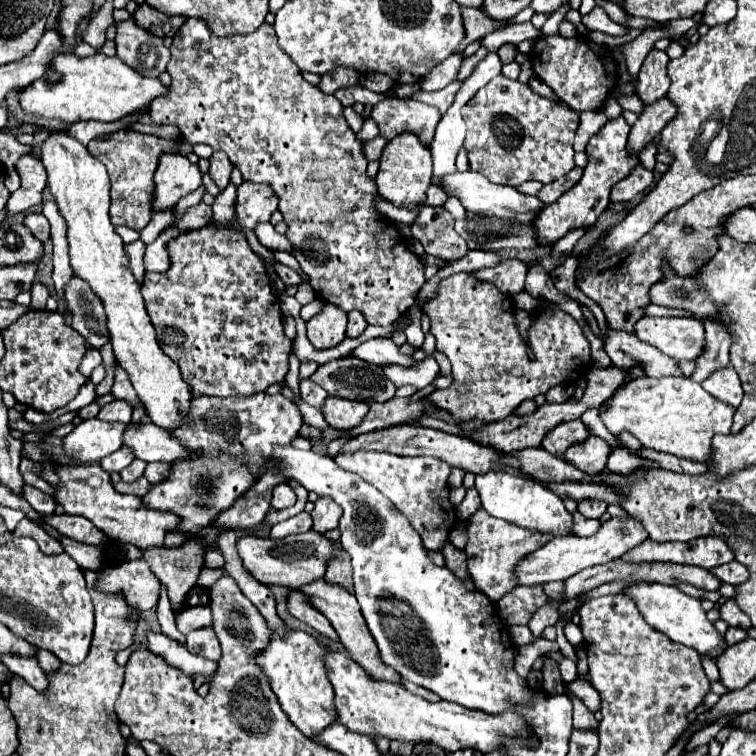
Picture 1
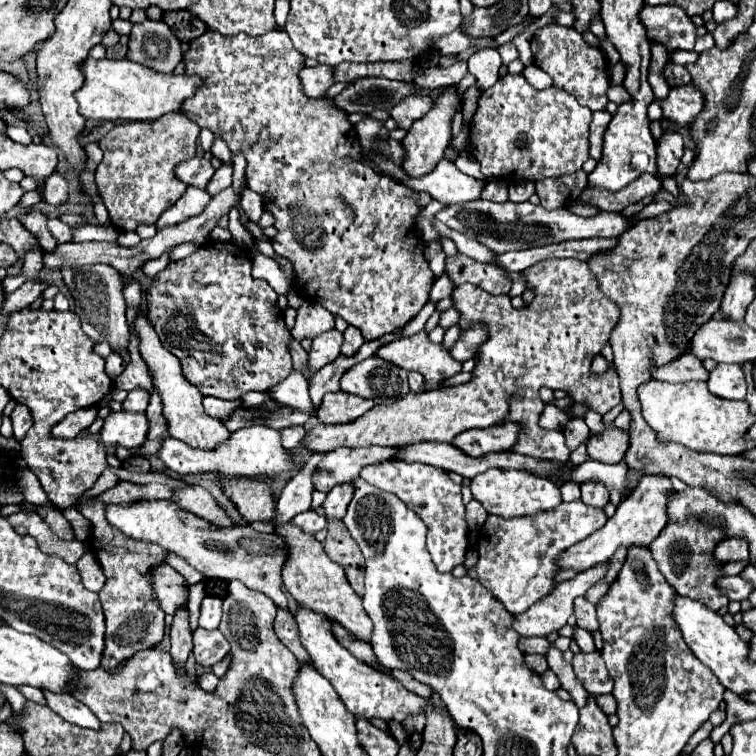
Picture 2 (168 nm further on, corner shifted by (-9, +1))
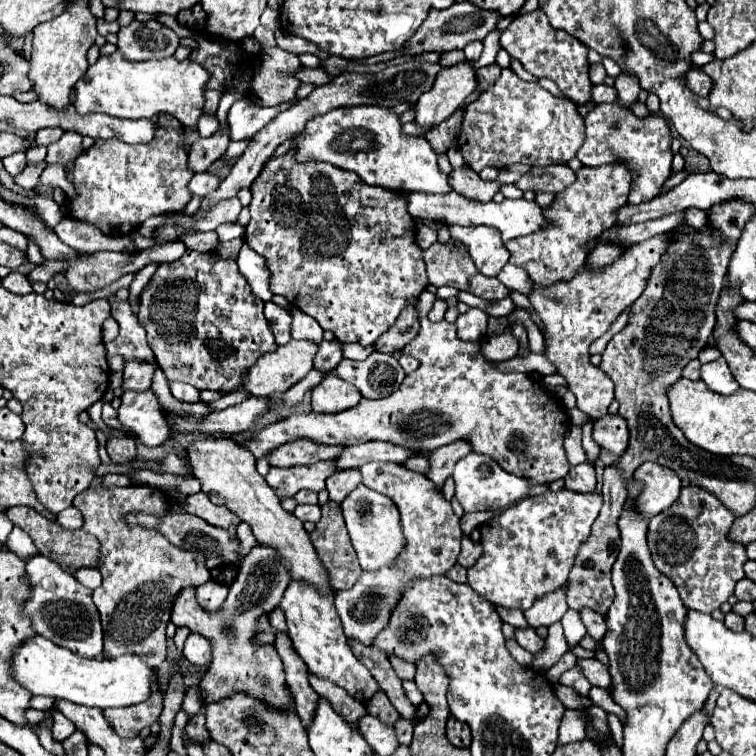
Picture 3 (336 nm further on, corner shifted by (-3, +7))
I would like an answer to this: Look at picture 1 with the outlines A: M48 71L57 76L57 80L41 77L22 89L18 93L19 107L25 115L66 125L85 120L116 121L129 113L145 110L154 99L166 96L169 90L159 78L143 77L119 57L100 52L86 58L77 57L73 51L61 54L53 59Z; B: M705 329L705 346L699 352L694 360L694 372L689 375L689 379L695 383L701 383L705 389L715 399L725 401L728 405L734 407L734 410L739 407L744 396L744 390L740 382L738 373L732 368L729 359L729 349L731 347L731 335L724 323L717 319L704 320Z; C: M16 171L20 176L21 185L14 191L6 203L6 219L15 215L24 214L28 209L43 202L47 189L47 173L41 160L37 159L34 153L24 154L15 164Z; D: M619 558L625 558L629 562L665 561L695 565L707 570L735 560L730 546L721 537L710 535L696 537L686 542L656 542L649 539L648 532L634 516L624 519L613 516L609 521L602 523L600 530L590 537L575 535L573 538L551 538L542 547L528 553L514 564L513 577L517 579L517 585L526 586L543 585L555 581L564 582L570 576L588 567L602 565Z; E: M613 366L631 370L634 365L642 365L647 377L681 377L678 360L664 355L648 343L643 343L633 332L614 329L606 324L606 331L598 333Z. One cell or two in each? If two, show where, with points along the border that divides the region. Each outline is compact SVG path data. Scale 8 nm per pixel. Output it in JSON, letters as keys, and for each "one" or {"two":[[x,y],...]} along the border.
{"A":"one","B":{"two":[[730,366],[716,370],[702,383]]},"C":"one","D":{"two":[[648,538],[646,537],[630,548],[622,557]]},"E":"one"}

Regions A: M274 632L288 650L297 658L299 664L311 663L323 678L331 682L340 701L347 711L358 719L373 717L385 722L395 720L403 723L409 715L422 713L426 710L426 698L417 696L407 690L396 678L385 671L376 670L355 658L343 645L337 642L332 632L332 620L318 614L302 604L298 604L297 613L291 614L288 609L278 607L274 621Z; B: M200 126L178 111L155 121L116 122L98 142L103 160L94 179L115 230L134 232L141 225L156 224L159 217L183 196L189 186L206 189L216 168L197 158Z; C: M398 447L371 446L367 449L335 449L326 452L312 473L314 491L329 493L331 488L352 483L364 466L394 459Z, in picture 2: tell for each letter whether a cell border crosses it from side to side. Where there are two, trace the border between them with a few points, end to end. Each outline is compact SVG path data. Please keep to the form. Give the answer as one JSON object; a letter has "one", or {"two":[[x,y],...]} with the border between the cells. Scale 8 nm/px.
{"A":{"two":[[294,615],[300,642],[308,654],[310,662]]},"B":{"two":[[194,157],[182,161],[173,171],[187,187]]},"C":"one"}

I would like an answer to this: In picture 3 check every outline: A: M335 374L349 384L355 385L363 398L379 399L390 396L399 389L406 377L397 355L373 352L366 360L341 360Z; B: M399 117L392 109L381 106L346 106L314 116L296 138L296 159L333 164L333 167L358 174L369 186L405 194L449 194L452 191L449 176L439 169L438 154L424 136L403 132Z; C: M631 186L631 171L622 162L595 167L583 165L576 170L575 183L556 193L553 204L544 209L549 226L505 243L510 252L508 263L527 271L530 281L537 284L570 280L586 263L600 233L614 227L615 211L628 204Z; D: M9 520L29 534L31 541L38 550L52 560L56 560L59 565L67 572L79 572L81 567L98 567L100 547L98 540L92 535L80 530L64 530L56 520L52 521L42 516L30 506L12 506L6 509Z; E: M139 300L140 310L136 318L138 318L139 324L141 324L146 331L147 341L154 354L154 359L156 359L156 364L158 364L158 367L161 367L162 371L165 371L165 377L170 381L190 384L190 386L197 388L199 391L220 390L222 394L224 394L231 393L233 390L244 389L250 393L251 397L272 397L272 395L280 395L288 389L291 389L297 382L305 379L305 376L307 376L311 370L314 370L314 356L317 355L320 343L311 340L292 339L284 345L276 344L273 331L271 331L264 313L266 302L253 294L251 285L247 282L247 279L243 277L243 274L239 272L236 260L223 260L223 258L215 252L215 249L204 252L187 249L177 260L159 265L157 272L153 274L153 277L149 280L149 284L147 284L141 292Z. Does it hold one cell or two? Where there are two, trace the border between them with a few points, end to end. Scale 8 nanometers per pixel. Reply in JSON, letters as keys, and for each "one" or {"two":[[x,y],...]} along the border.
{"A":"one","B":"one","C":"one","D":"one","E":{"two":[[278,345],[273,351],[266,352],[248,370],[241,379],[242,388]]}}

